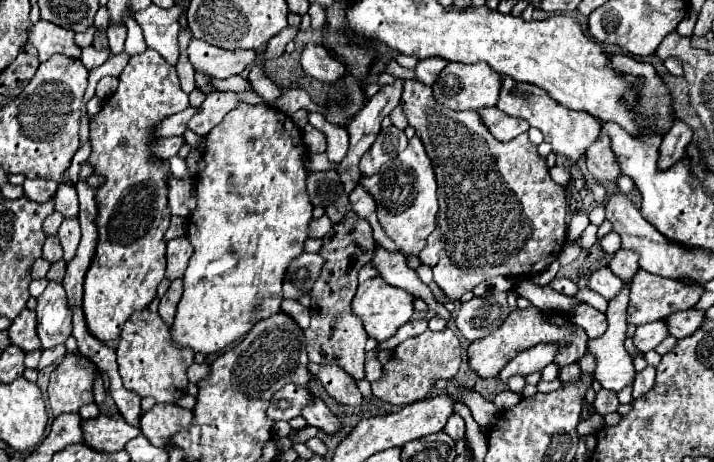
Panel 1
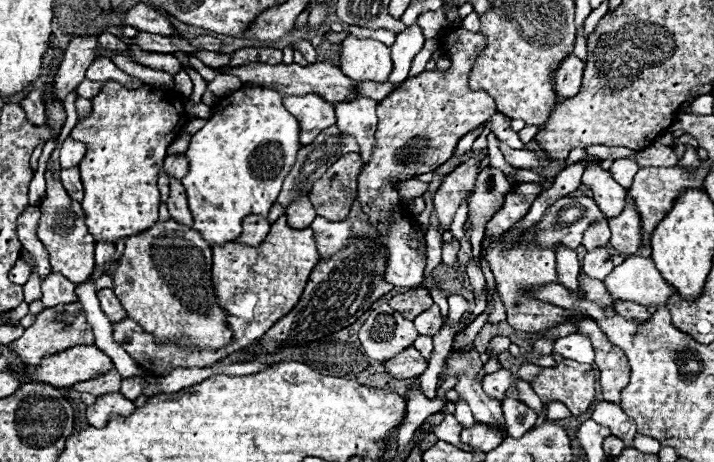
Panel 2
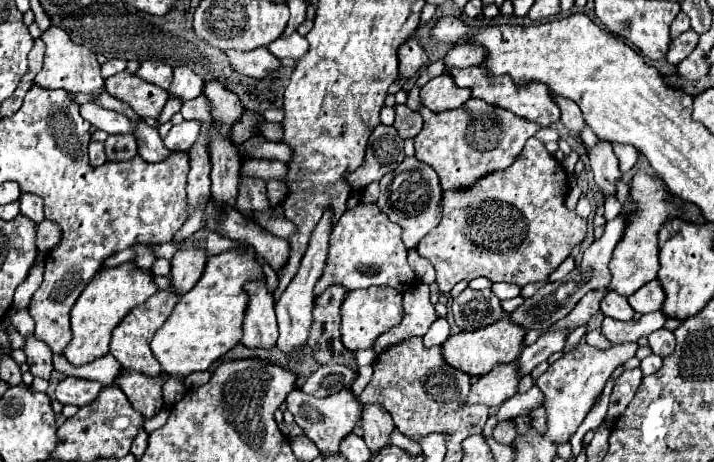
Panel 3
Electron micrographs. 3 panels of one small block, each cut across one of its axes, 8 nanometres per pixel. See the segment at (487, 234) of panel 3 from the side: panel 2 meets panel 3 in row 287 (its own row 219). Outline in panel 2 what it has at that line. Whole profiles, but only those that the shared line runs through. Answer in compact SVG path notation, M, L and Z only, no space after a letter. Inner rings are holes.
M470 156L450 174L446 174L440 188L434 192L434 210L444 230L450 230L458 206L464 200L470 200L474 194L476 178L480 174L480 160L480 156Z

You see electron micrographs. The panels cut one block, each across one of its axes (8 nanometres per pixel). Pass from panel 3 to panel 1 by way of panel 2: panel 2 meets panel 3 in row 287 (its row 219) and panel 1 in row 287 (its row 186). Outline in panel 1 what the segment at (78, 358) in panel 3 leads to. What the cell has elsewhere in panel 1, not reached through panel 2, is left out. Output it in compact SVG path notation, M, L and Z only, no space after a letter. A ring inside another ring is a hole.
M144 50L130 58L128 66L120 74L118 90L102 102L100 114L90 122L90 142L94 152L88 158L88 164L94 166L96 174L106 176L106 184L98 188L98 256L86 274L84 280L84 300L82 310L86 318L86 328L100 342L108 342L118 338L122 324L136 312L144 310L156 296L156 288L164 278L166 270L166 242L164 234L170 222L170 206L168 206L168 184L164 160L152 158L148 152L148 142L154 140L150 134L150 126L154 122L162 122L172 114L178 114L188 108L188 94L182 92L176 68L170 66L156 50Z

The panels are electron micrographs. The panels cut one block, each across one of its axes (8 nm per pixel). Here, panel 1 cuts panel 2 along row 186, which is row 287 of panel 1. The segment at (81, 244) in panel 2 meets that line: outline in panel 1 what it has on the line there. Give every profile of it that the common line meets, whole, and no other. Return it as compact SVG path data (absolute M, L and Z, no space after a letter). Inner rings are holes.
M48 282L46 290L38 296L36 316L38 336L44 348L54 348L66 342L72 332L72 310L62 284Z

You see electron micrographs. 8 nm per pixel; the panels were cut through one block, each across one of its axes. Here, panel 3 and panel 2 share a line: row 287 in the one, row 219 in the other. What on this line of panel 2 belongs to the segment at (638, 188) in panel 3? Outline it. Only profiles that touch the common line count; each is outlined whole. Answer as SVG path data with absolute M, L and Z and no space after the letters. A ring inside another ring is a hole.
M626 196L626 208L618 216L610 218L608 224L612 230L610 244L618 252L632 256L642 248L642 220L630 196Z

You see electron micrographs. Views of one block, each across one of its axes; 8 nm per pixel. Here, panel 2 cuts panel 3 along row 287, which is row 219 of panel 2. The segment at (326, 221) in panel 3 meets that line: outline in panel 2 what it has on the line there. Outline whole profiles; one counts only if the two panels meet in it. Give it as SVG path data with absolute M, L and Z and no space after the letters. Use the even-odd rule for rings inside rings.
M302 196L302 198L294 200L294 202L286 208L286 216L288 216L288 224L290 224L292 228L308 228L310 222L314 222L316 212L314 212L309 198Z

